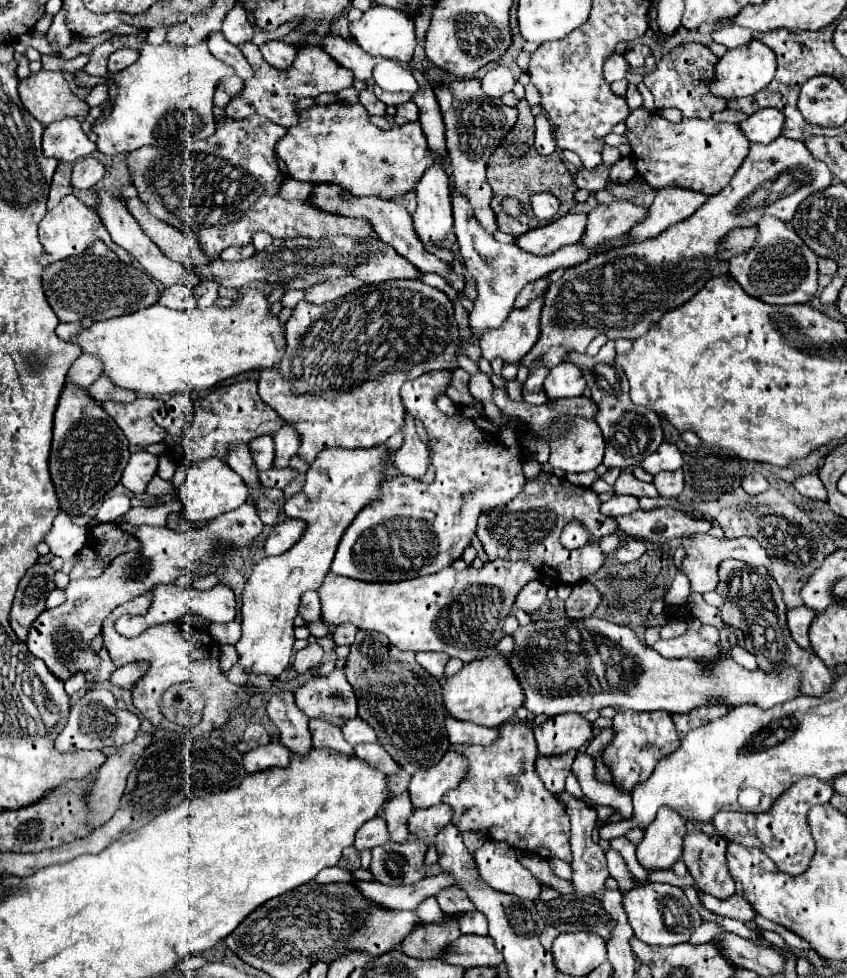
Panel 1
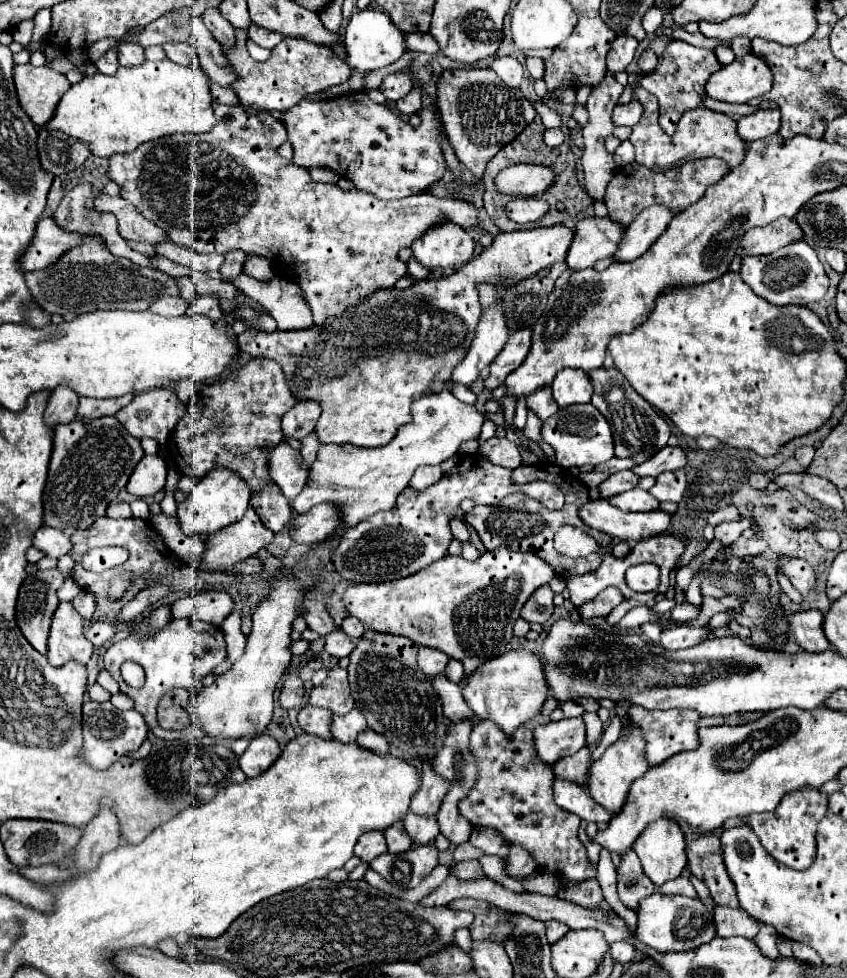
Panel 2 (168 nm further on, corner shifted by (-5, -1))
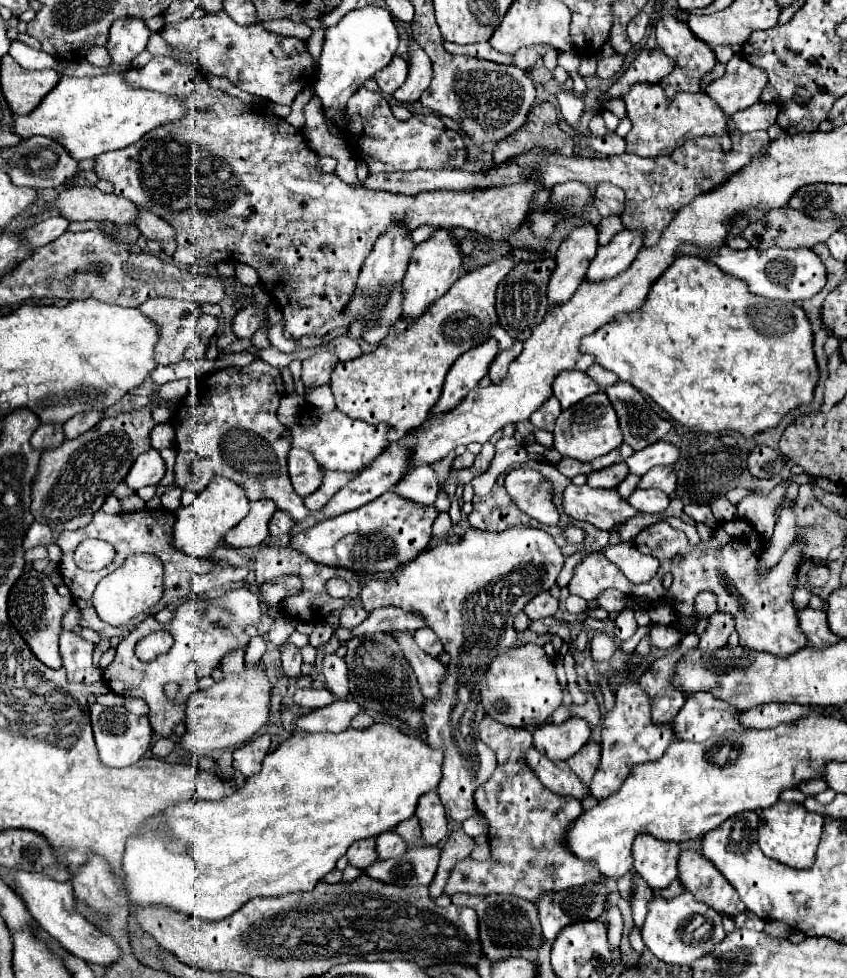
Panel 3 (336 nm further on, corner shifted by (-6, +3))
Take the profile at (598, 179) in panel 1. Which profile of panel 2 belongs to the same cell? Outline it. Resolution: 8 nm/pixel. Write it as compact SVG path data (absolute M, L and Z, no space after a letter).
M606 77L602 81L602 85L598 85L598 91L594 89L588 97L586 109L588 111L588 123L584 125L582 133L584 133L584 149L582 149L582 169L584 169L584 187L586 191L592 195L592 199L602 201L604 199L604 191L608 181L614 177L616 173L616 163L612 159L612 155L604 149L604 143L608 136L613 134L615 125L612 123L612 113L614 105L618 103L618 97L622 95L624 87L614 79L614 77Z

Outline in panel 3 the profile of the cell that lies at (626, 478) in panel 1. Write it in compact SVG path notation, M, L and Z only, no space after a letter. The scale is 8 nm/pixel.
M615 463L605 469L587 473L587 485L593 489L613 489L627 477L627 473L629 469L625 463Z

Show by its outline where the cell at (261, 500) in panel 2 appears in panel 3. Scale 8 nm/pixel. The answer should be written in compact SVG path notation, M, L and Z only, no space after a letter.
M275 511L275 517L271 517L271 521L269 521L269 533L273 535L273 537L279 537L279 535L285 535L285 533L289 533L291 529L293 529L293 521L291 521L291 517L287 517L287 513L283 513L283 511Z

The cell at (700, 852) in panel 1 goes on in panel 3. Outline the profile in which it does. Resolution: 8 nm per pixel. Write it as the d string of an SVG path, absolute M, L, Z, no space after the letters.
M681 851L679 881L697 901L707 903L717 913L735 917L745 911L735 889L727 885L727 879L715 869L715 865L697 851Z

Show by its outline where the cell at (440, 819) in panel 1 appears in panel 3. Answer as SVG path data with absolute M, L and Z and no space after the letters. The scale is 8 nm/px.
M411 817L411 821L403 821L403 825L397 825L395 833L401 835L401 839L407 841L409 845L417 845L421 841L421 829L417 817Z

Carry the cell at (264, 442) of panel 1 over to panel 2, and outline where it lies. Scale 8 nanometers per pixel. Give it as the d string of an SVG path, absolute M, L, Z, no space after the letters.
M278 443L274 449L268 453L268 471L272 481L282 489L286 499L294 499L302 487L306 485L308 471L302 465L300 455L286 443Z

